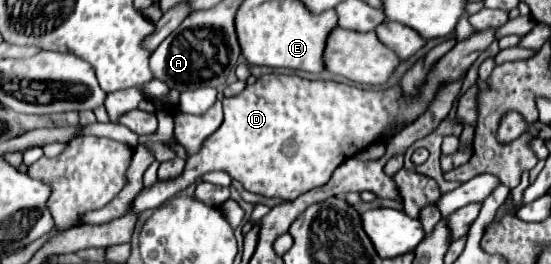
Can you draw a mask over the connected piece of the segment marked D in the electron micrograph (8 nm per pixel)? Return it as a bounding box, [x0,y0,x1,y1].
[132,31,494,213]

